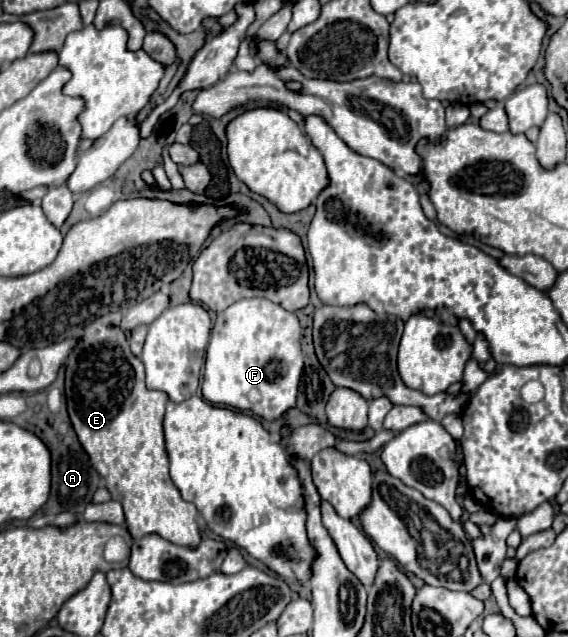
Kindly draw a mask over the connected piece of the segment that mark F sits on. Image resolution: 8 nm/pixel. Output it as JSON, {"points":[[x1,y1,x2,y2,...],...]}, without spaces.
{"points":[[241,299,229,305,223,313,217,315,211,341,207,347,207,361,203,373,203,399,211,405,235,409,235,411,249,411,251,415,263,417,267,421,279,419,287,409,295,407,297,389,303,375,303,353,301,353,301,325,295,313,285,311,277,303,269,299]]}

